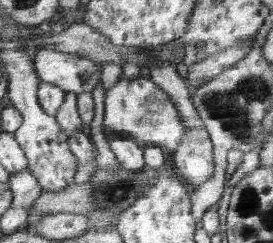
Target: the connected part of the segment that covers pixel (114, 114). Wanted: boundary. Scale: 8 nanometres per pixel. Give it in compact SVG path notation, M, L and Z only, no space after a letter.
M124 75L106 90L106 130L123 138L135 139L138 143L151 144L176 152L185 136L184 122L177 105L152 78L137 77L129 80Z

